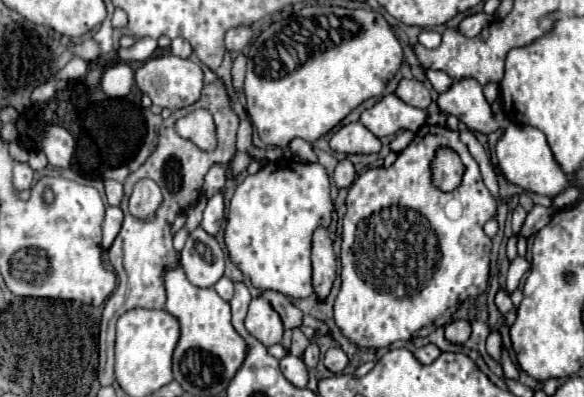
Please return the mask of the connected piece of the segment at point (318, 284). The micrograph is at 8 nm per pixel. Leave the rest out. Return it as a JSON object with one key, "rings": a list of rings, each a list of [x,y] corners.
{"rings":[[[317,227],[313,233],[313,251],[311,251],[311,263],[313,263],[313,287],[319,299],[325,299],[337,269],[337,259],[333,251],[333,241],[329,237],[329,231],[325,227]]]}

